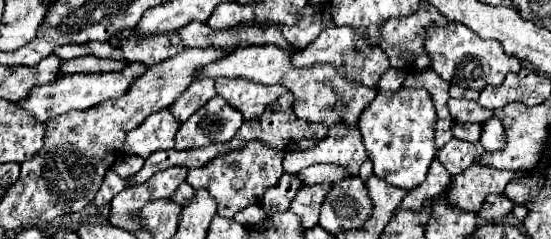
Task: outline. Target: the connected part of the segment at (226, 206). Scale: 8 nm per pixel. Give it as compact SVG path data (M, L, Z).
M255 140L255 142L249 142L241 152L229 152L229 154L217 156L207 166L189 170L187 182L195 190L207 188L211 192L211 196L219 202L217 214L225 216L225 218L233 218L239 210L243 210L251 204L259 204L263 200L263 192L269 186L275 186L279 182L279 178L283 174L281 160L283 160L281 150L267 148L267 144L261 144Z

